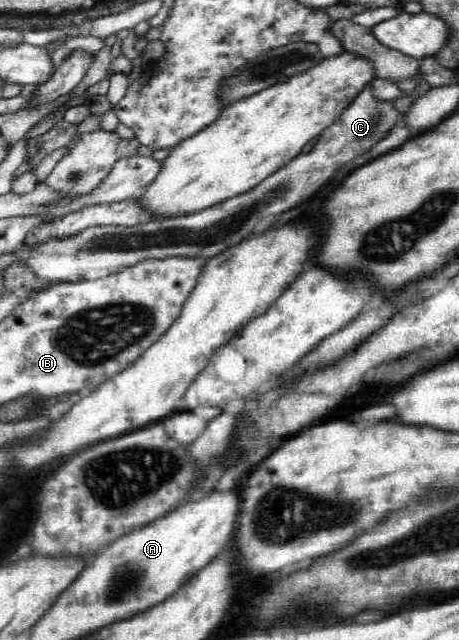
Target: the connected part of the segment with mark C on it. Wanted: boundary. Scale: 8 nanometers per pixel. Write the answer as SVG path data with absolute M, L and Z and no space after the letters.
M372 81L365 82L356 98L320 133L317 145L310 152L298 155L250 192L182 218L148 221L131 227L92 226L78 236L70 236L66 240L49 240L34 249L22 244L16 250L21 251L16 261L26 263L42 283L73 283L96 275L118 273L144 260L214 258L222 250L244 243L246 238L278 214L310 198L328 180L342 180L348 174L348 170L344 168L362 154L368 154L376 144L380 144L390 134L390 130L397 126L400 114L392 101L380 100L374 96Z

